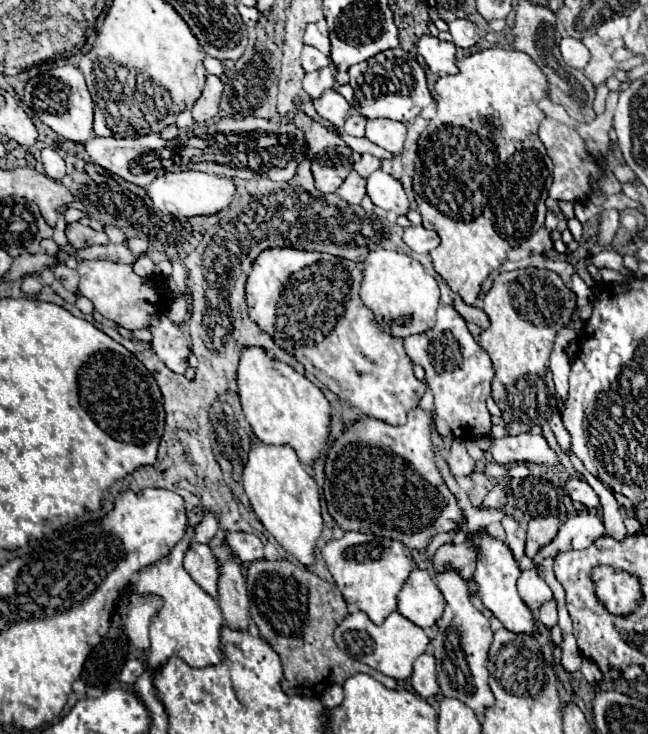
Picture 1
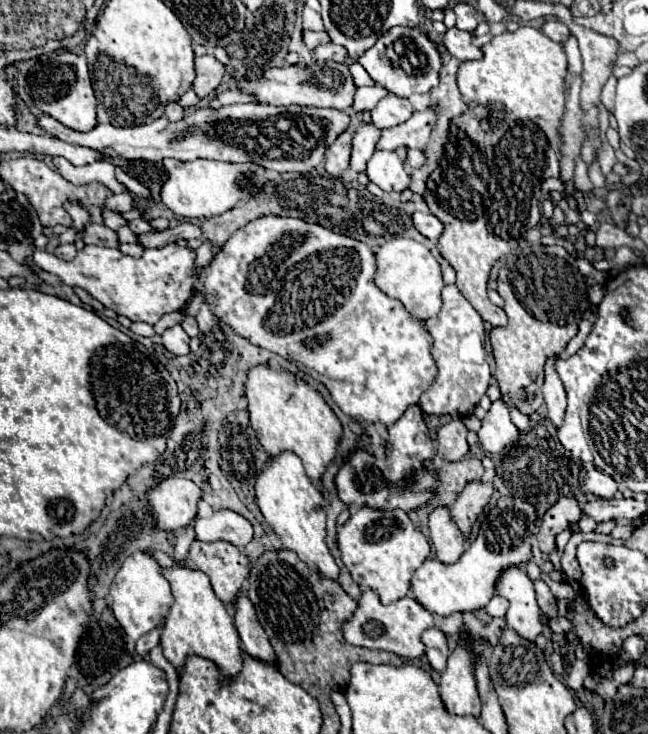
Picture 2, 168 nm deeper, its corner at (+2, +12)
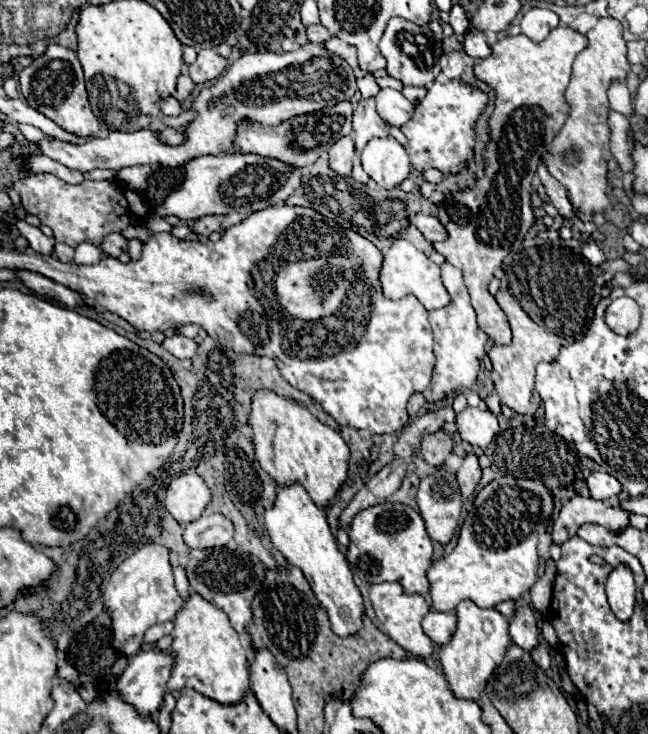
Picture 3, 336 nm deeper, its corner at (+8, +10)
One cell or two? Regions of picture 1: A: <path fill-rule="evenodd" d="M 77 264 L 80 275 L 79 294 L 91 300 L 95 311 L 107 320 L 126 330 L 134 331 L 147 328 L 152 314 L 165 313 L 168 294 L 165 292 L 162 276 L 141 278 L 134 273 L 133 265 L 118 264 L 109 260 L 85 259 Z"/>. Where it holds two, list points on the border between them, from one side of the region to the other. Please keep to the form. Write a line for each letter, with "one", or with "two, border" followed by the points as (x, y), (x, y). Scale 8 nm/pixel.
A: one

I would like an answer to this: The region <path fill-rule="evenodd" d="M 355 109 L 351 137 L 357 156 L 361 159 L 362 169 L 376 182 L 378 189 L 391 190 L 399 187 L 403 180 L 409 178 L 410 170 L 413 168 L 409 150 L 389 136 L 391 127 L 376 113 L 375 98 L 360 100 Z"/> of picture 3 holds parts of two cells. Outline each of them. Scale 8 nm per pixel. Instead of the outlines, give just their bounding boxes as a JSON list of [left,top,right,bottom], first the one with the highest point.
[[351,98,391,156],[358,136,413,189]]

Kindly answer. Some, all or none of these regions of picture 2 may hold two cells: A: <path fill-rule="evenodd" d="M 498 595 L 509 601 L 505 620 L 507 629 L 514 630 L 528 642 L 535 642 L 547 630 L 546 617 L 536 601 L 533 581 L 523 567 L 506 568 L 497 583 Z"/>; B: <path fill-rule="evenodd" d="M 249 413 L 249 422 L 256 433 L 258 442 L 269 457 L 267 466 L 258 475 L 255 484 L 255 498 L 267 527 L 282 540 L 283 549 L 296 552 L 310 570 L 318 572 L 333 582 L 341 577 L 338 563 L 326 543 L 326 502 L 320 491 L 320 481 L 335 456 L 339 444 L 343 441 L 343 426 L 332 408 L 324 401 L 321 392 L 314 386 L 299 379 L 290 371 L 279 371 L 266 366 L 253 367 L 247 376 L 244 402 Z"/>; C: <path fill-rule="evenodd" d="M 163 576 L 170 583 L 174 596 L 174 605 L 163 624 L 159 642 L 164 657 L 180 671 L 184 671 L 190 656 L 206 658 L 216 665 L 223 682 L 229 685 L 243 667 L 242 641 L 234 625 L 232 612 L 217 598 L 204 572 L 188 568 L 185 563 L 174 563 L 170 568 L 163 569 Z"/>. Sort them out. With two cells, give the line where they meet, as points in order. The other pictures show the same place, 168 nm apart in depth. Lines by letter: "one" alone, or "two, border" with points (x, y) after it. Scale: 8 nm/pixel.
A: one
B: two, border (269, 457), (274, 457), (282, 451), (291, 451), (301, 461), (305, 474), (317, 484)
C: one

